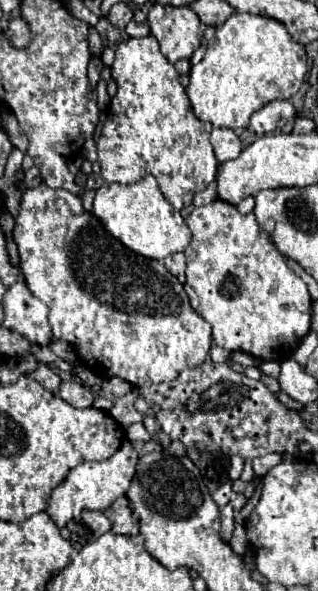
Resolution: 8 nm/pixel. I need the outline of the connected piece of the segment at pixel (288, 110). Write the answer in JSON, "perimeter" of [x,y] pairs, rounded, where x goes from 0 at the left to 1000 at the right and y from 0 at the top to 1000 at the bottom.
{"perimeter":[[[855,171],[786,198],[780,222],[805,225],[805,228],[836,228],[836,225],[855,225],[855,222],[893,215],[925,198],[931,198],[931,184],[912,171]]]}

